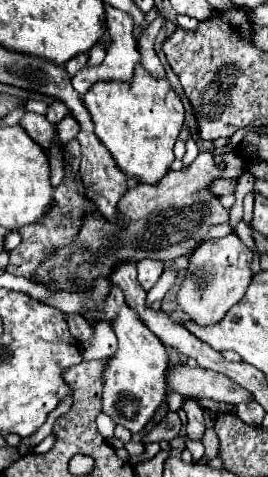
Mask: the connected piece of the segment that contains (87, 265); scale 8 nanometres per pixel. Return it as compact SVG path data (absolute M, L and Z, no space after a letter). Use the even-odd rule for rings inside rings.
M200 152L186 170L168 172L160 184L138 184L130 188L120 200L120 212L126 228L120 224L110 224L96 214L86 216L78 234L78 242L62 248L56 258L44 260L44 264L40 264L36 270L34 280L48 286L50 292L76 292L80 278L90 282L96 276L108 276L120 262L140 262L144 258L174 260L184 254L192 256L194 248L202 242L212 226L230 220L230 212L222 206L220 198L210 192L212 182L222 178L222 172L224 166L218 166L212 152ZM50 280L56 282L54 288L50 286Z

